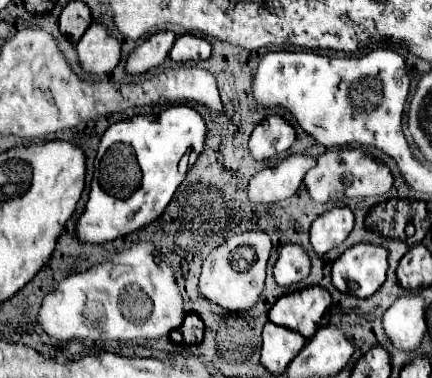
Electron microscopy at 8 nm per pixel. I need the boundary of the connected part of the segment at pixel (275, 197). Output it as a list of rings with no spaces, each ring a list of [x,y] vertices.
[[[290,155],[278,165],[262,169],[248,183],[248,199],[262,205],[290,199],[298,191],[306,171],[310,171],[314,165],[314,157]]]

